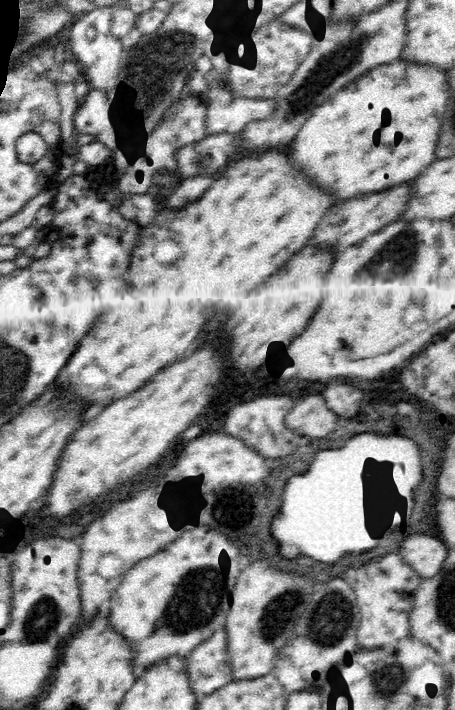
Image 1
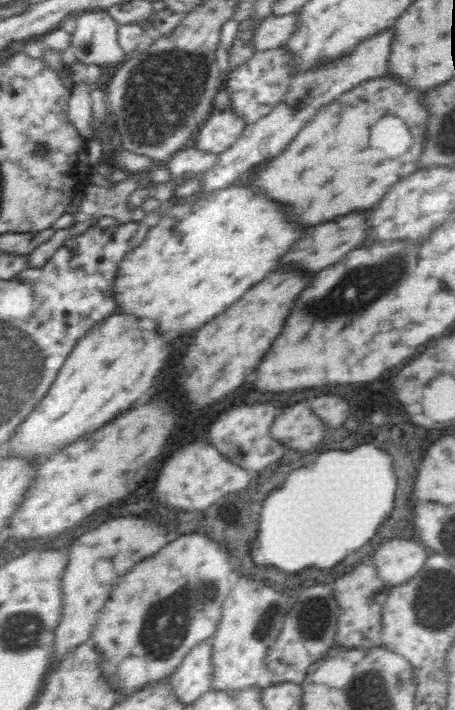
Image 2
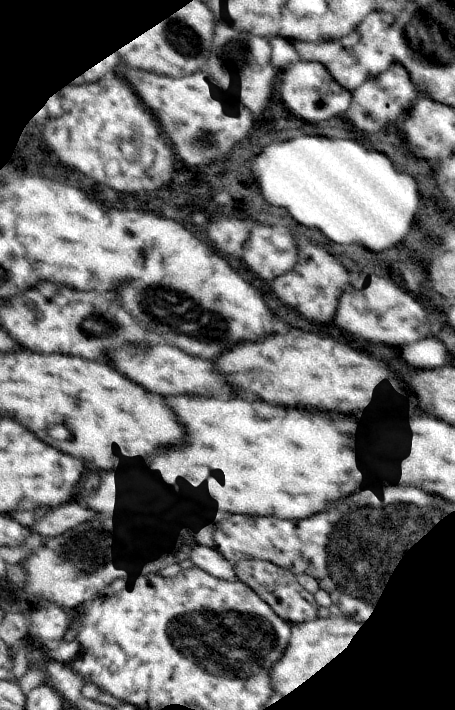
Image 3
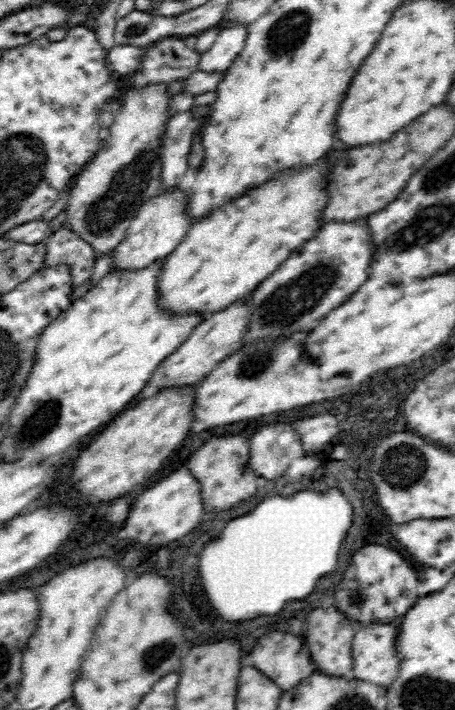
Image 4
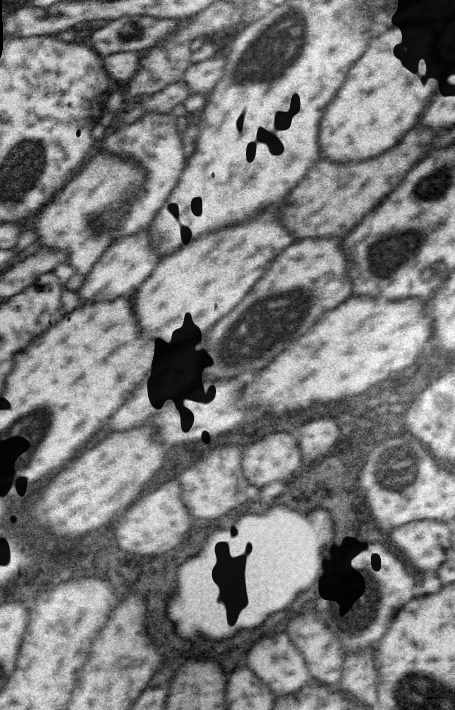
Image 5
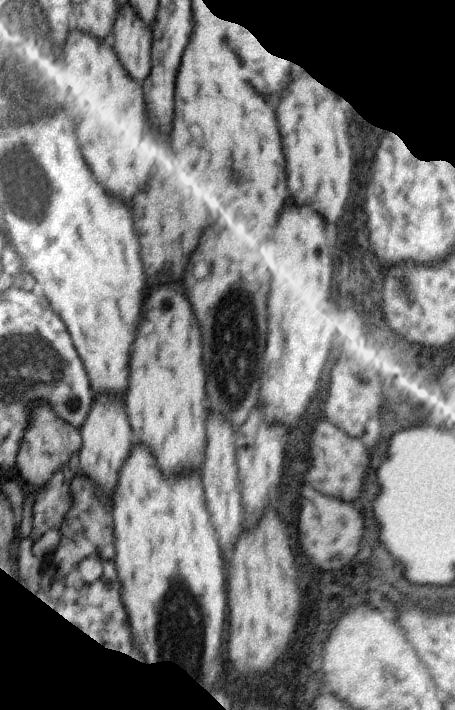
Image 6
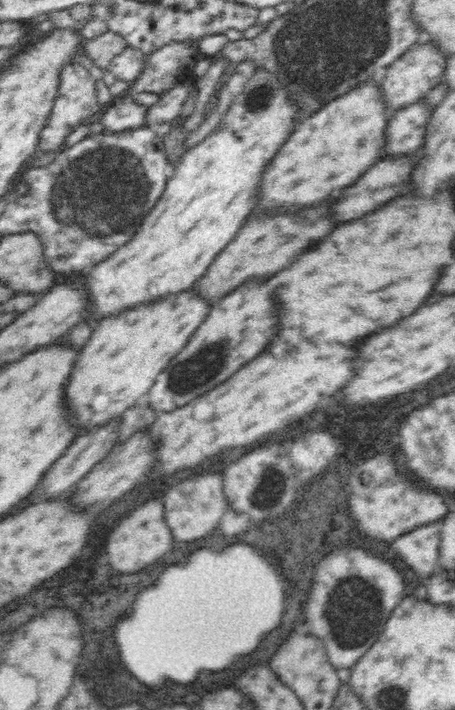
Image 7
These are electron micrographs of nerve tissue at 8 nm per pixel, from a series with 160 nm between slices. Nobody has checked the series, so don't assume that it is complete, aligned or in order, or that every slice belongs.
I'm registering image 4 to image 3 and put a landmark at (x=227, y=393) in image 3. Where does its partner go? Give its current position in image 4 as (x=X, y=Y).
(x=199, y=338)

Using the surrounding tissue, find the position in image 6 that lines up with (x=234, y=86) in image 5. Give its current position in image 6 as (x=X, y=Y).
(x=13, y=206)

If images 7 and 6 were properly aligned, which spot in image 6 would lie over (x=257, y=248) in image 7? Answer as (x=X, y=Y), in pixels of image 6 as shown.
(x=173, y=265)

